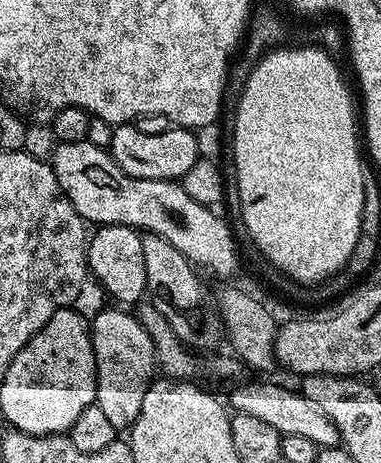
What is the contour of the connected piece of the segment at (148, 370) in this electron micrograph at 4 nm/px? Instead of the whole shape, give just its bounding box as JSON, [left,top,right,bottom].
[89,309,156,432]

